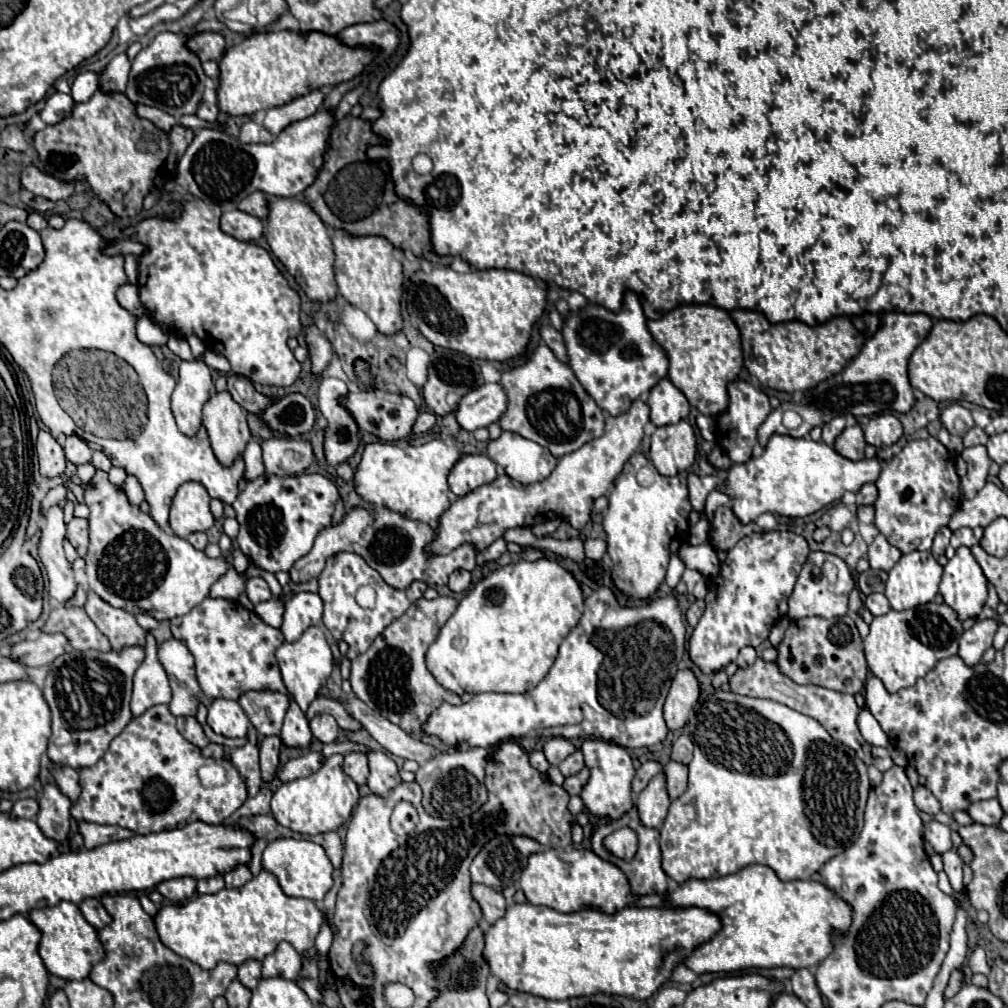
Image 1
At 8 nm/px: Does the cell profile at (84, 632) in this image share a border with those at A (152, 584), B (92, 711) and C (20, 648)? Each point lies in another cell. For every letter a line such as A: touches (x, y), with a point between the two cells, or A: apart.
A: apart
B: touches (103, 651)
C: touches (63, 634)

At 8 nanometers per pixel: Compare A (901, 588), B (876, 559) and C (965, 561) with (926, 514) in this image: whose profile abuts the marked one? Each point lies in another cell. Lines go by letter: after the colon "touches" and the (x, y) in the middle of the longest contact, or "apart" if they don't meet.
A: touches (917, 550)
B: touches (891, 544)
C: apart

